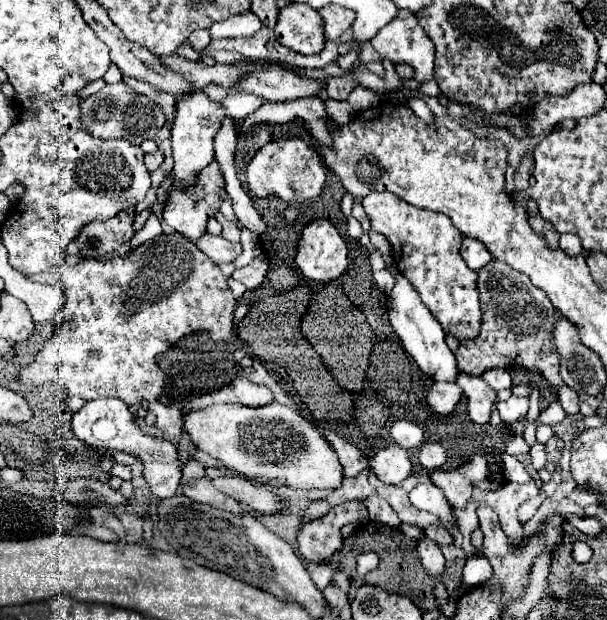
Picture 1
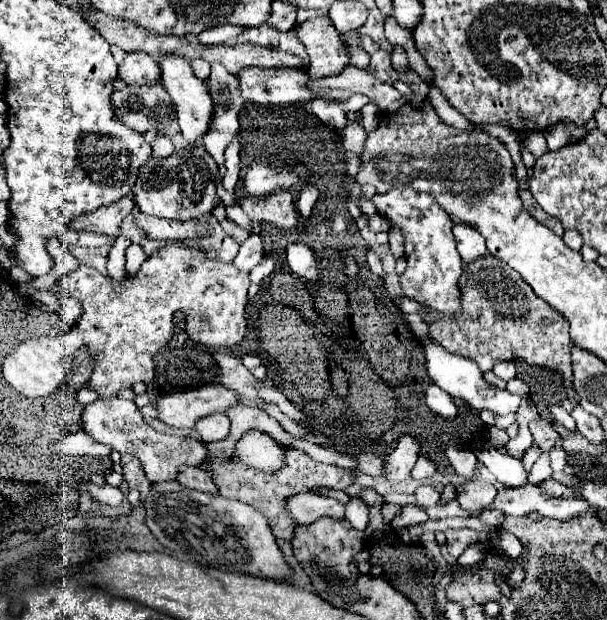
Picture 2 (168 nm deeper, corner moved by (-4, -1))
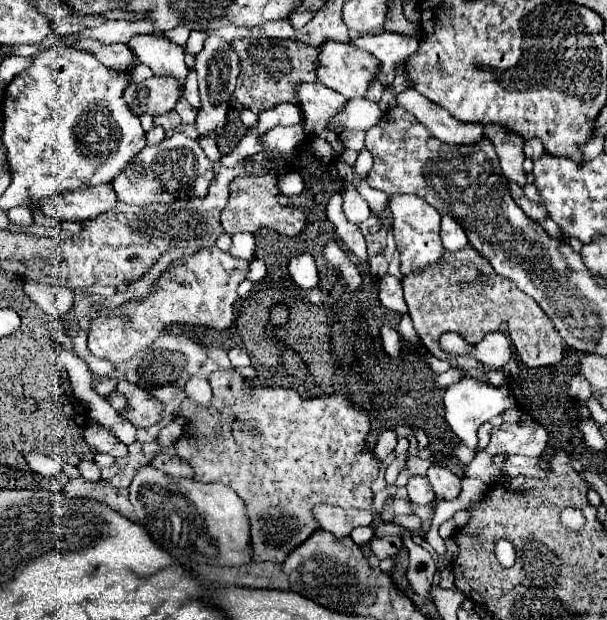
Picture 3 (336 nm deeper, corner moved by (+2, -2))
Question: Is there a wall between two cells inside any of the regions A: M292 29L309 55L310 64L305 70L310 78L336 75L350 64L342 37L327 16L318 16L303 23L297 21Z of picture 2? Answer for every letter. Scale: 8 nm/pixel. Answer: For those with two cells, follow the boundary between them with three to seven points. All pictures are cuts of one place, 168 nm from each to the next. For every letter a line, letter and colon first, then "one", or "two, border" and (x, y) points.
A: one

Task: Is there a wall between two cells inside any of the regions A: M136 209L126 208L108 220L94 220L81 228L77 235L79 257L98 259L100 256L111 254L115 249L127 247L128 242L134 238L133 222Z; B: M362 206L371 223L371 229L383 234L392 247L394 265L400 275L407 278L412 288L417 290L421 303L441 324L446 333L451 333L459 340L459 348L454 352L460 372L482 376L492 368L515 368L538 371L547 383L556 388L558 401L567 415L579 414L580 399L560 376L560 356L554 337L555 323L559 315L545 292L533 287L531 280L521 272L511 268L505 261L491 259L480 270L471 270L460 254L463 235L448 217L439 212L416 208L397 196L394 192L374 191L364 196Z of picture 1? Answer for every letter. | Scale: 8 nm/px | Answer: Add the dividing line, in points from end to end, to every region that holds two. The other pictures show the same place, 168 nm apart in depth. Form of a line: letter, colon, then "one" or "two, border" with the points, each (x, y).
A: one
B: two, border (476, 271), (476, 290), (481, 313), (480, 327), (476, 335), (459, 341)

